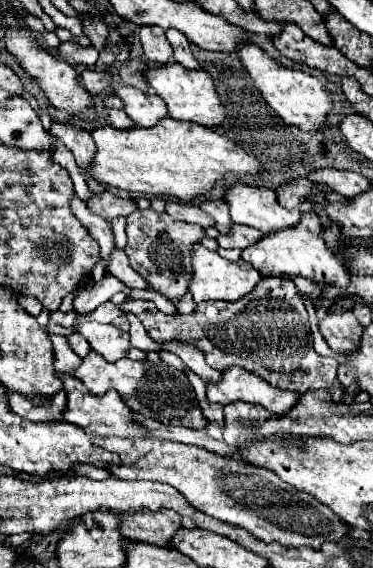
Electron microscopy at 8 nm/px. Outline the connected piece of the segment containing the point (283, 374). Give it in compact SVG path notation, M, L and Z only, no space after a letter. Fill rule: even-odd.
M263 278L245 298L237 302L209 300L205 304L199 304L197 310L189 316L163 314L149 300L125 300L121 306L105 302L93 312L85 314L85 320L111 324L117 316L123 314L123 310L133 312L145 326L147 334L159 344L171 340L195 344L195 348L205 354L207 364L219 372L223 372L223 368L239 366L263 376L263 380L267 380L271 386L293 392L309 392L323 388L335 400L341 400L347 392L345 388L339 388L337 360L323 358L313 350L307 308L293 280Z

